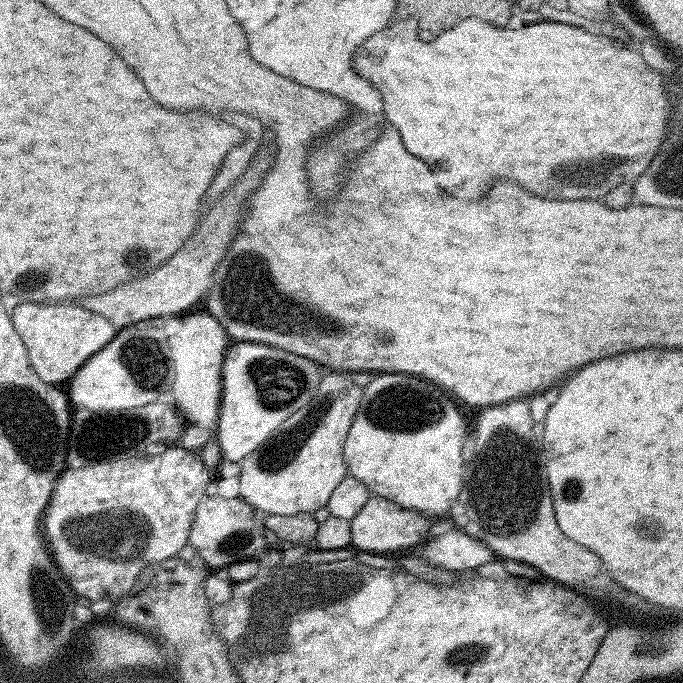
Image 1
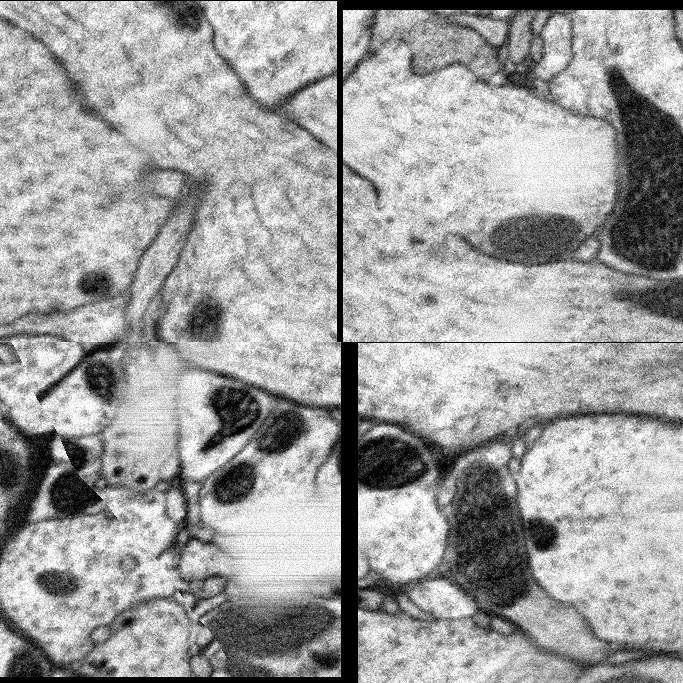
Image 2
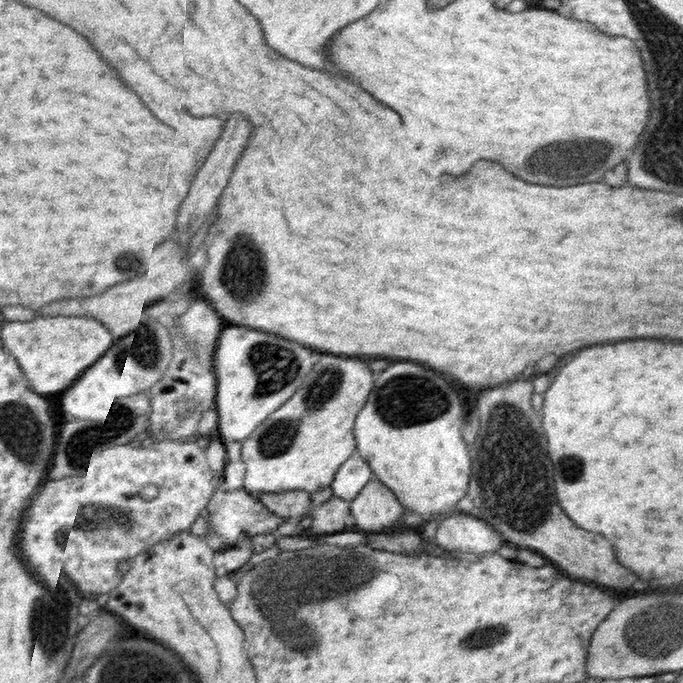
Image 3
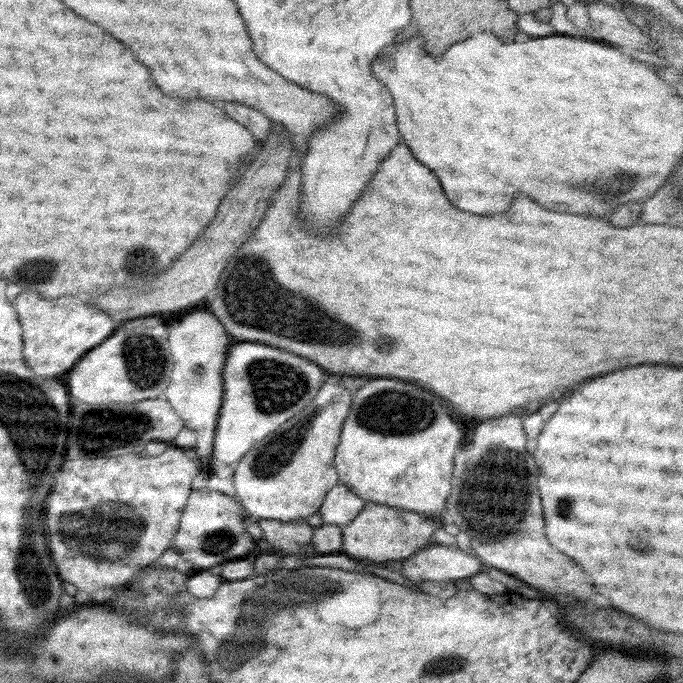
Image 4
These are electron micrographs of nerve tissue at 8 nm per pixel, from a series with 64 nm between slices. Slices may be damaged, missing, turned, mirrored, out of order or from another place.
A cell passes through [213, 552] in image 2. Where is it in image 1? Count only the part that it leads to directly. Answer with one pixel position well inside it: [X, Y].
[224, 533]

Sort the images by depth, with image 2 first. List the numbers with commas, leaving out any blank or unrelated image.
2, 3, 1, 4

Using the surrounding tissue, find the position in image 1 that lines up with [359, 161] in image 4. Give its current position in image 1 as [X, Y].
[354, 157]

